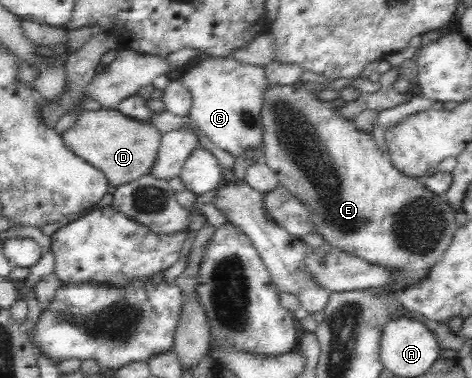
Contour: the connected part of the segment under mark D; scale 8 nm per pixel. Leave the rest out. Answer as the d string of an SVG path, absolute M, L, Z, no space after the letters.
M100 108L79 114L77 121L62 133L62 140L69 151L102 171L108 185L117 187L149 173L162 134L152 124L129 120L116 108Z

